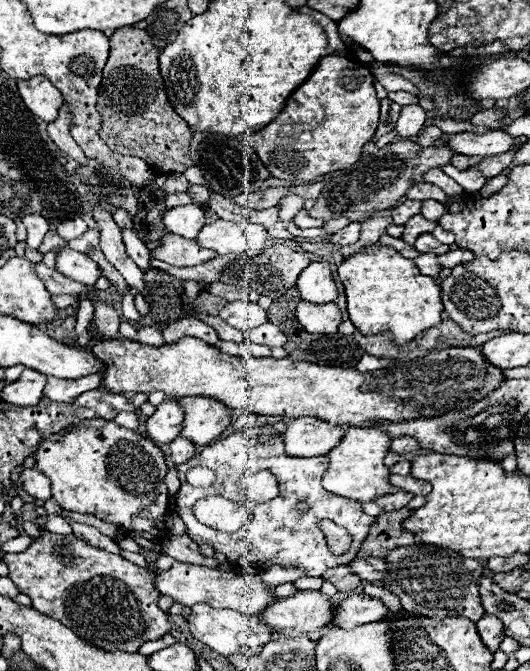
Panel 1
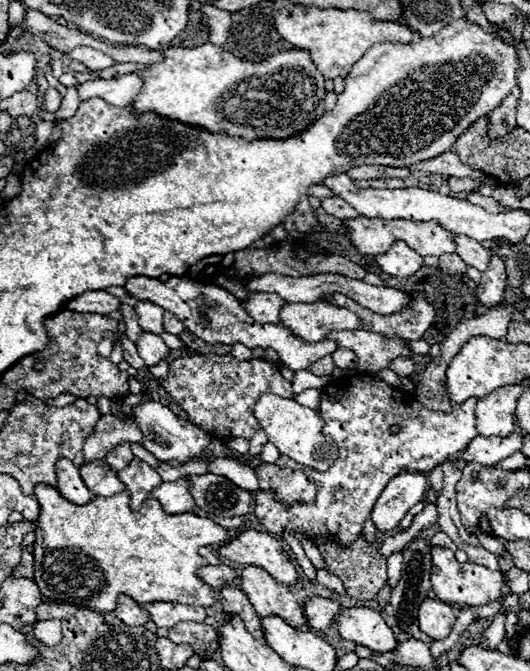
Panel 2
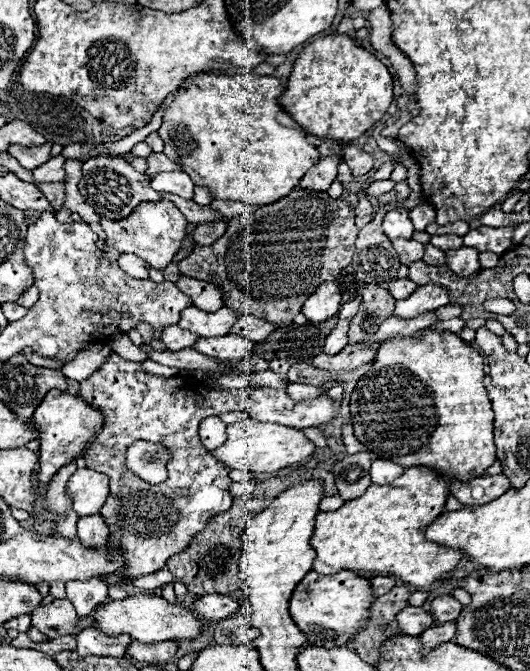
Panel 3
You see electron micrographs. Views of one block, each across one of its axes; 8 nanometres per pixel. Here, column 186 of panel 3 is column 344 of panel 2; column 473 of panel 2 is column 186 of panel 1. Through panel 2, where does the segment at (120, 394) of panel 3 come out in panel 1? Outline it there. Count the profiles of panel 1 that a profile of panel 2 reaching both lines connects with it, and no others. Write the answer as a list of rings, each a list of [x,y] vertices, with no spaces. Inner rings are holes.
[[[184,398],[178,402],[184,408],[184,422],[182,422],[182,438],[188,438],[194,446],[208,446],[212,444],[228,426],[230,426],[230,410],[216,402],[214,398]]]

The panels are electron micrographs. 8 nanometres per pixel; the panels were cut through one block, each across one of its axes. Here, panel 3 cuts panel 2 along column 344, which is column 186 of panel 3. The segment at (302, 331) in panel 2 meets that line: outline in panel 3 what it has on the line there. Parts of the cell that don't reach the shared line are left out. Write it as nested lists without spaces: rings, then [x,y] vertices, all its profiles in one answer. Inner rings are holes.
[[[190,306],[188,310],[184,310],[178,326],[198,334],[200,338],[216,338],[216,336],[228,336],[236,320],[238,314],[234,314],[234,310],[228,308],[220,308],[218,312],[208,314],[204,310],[198,310],[196,306]]]

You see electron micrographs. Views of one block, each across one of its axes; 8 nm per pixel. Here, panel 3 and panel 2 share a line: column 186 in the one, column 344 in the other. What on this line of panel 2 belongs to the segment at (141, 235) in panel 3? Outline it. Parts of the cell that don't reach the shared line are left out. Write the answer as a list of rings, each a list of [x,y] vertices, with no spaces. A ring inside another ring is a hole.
[[[358,216],[354,220],[344,220],[344,226],[348,228],[350,240],[360,254],[384,254],[390,250],[390,246],[396,240],[408,242],[408,246],[412,246],[412,250],[416,250],[420,256],[442,256],[442,254],[456,252],[454,234],[442,228],[438,222],[412,222],[412,220],[386,220],[384,222],[380,218]]]

